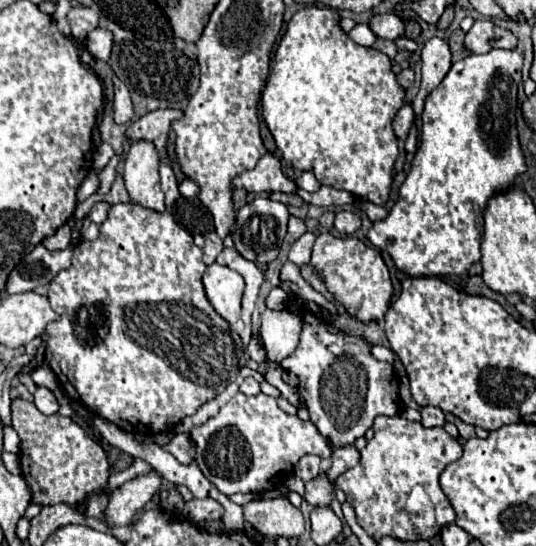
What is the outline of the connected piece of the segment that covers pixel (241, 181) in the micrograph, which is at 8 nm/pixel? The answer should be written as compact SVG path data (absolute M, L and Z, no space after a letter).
M266 154L260 158L254 170L248 170L240 176L234 178L236 188L246 188L248 192L286 192L294 194L296 192L296 182L286 178L280 170L280 160L272 154Z

